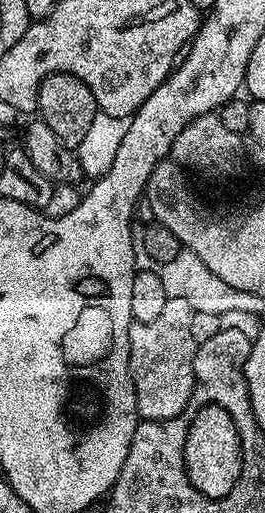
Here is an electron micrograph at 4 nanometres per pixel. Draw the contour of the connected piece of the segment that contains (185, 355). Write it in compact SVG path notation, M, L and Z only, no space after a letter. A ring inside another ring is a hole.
M169 298L162 314L151 324L134 322L129 327L129 371L135 384L137 413L144 421L162 422L179 416L197 387L193 361L199 344L191 336L193 312L187 300Z

